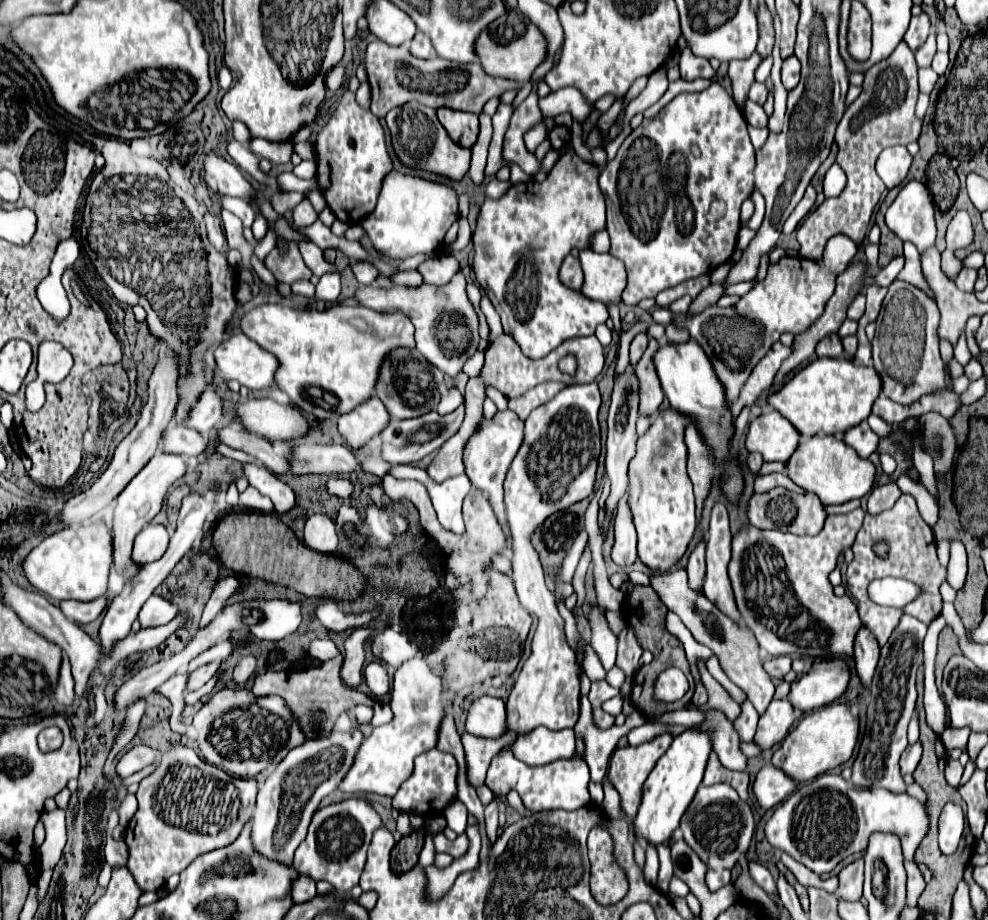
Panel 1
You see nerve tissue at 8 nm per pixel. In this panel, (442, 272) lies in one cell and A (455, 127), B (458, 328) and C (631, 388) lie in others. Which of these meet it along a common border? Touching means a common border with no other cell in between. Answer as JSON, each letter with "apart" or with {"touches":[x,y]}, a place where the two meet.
{"A":"apart","B":{"touches":[441,284]},"C":"apart"}

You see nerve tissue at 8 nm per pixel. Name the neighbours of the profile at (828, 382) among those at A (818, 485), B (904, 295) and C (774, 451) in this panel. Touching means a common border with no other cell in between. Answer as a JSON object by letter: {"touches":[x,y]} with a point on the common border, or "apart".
{"A":{"touches":[823,434]},"B":{"touches":[880,378]},"C":{"touches":[788,420]}}

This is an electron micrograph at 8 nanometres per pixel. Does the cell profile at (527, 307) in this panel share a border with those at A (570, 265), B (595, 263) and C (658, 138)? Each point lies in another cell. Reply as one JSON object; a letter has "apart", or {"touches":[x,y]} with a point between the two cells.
{"A":{"touches":[559,278]},"B":{"touches":[593,300]},"C":{"touches":[604,198]}}

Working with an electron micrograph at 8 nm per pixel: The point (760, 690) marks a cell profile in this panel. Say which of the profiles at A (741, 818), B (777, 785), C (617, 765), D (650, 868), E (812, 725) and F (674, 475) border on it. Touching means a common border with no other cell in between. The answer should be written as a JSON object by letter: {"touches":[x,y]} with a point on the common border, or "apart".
{"A":"apart","B":"apart","C":"apart","D":"apart","E":"apart","F":{"touches":[665,570]}}

